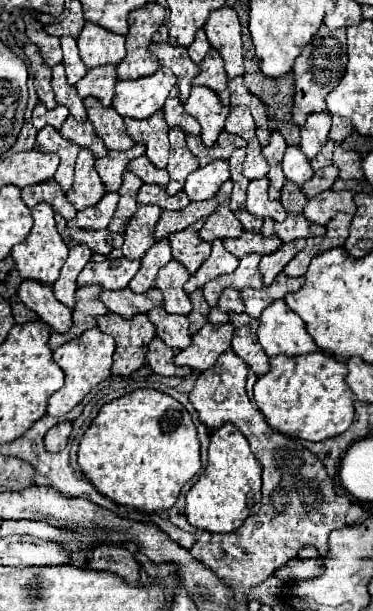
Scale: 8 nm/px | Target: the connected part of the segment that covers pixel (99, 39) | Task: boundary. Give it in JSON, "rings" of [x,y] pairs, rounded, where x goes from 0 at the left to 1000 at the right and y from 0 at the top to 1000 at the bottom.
{"rings":[[[231,38],[209,57],[209,80],[236,113],[268,106],[316,106],[338,90],[338,61],[300,54],[268,41]]]}

